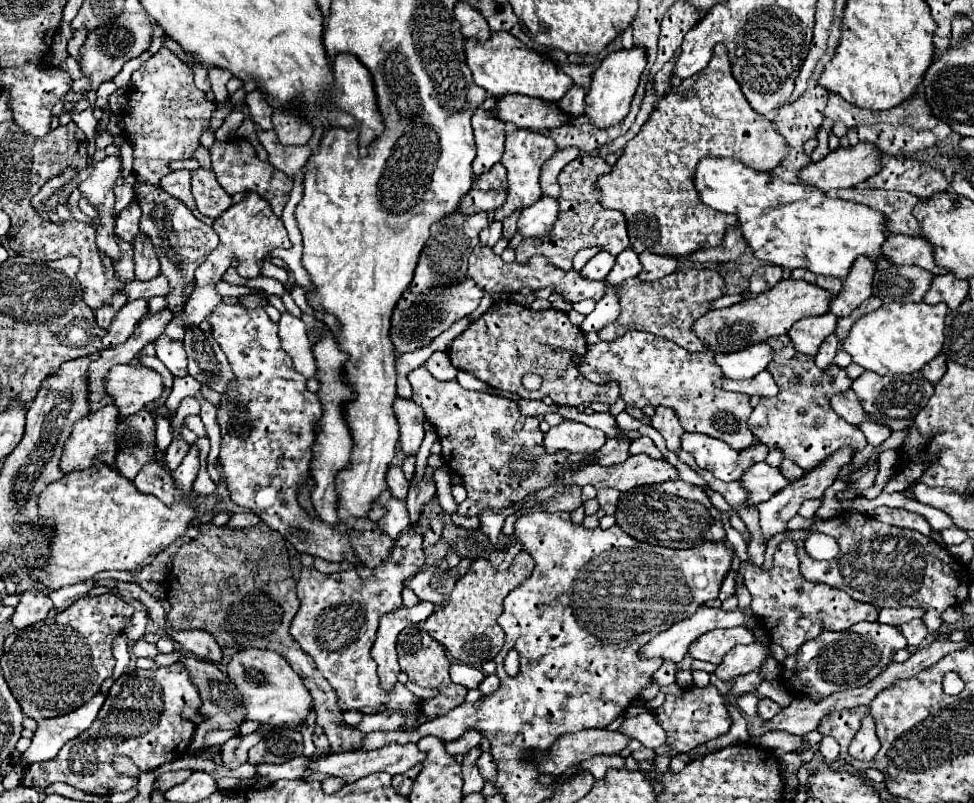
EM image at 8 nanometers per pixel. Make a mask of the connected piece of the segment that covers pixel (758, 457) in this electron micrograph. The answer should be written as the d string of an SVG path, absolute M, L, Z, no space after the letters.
M684 432L680 438L682 450L690 452L702 470L710 470L722 482L738 480L750 466L762 462L768 454L766 446L748 446L744 450L734 450L720 440L706 434Z

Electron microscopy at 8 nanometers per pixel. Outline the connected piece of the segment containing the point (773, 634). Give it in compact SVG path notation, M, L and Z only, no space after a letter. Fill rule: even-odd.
M730 526L726 530L726 542L734 548L738 560L742 562L742 578L746 588L752 594L752 610L758 618L762 618L772 642L780 644L786 654L794 654L804 642L816 638L824 630L848 630L858 622L876 622L878 610L866 602L858 602L842 591L834 590L826 584L808 582L798 568L796 546L790 540L784 540L774 556L772 570L762 570L750 562L746 552L746 542L738 530Z

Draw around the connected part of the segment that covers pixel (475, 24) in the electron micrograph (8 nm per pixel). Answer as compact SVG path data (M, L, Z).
M458 2L456 8L454 8L454 14L456 14L458 22L462 24L462 34L464 34L464 38L476 38L476 40L486 42L486 38L492 36L490 26L488 26L488 22L484 20L484 16L482 16L476 8L472 8L470 4Z

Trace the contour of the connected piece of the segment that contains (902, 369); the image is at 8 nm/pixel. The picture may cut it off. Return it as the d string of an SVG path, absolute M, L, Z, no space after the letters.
M882 304L878 310L862 316L850 330L842 348L852 356L852 362L876 374L910 374L922 370L942 350L944 342L944 318L948 306L940 304Z

